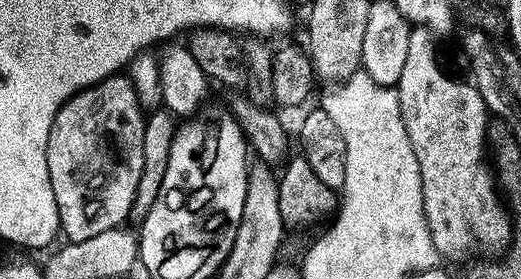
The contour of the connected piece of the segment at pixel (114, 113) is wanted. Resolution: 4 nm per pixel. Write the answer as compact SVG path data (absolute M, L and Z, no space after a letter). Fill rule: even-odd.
M115 74L96 82L92 86L82 89L75 94L56 114L52 122L52 130L48 134L48 178L52 182L52 194L56 194L56 210L58 211L58 227L61 235L69 242L85 242L87 238L96 238L96 234L104 234L104 230L125 225L127 223L130 207L136 198L136 186L140 186L140 173L144 171L144 126L146 116L140 102L137 100L136 90L126 74Z

